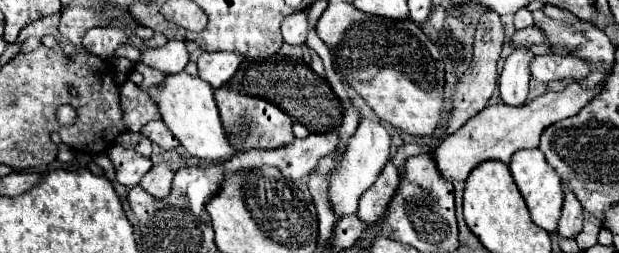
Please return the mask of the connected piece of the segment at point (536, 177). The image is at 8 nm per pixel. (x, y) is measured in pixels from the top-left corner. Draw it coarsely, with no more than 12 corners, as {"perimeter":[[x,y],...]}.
{"perimeter":[[539,149],[513,155],[509,169],[533,223],[555,233],[561,179]]}

